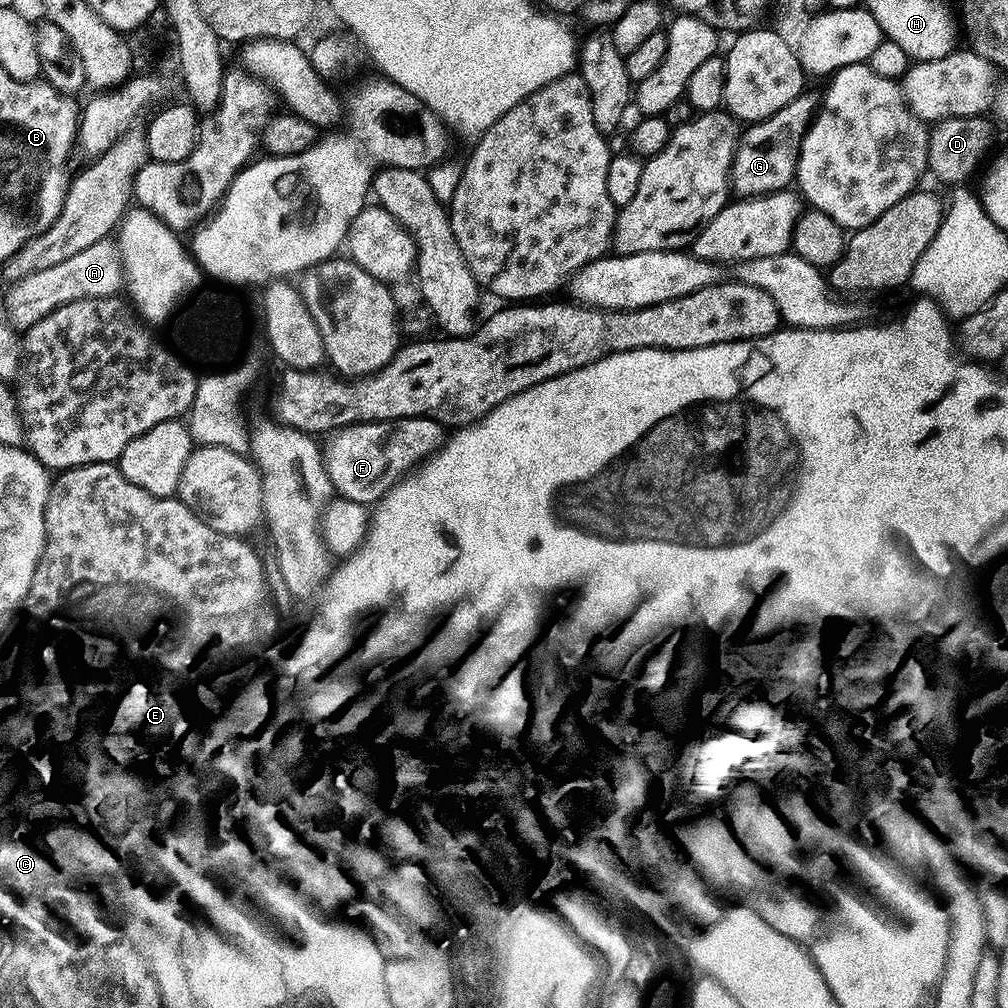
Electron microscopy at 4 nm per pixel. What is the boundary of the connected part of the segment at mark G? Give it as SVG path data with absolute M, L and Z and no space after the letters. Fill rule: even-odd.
M801 92L770 118L749 123L745 127L748 129L739 133L730 171L730 188L737 197L763 196L787 189L793 183L801 140L818 109L817 97L810 92Z

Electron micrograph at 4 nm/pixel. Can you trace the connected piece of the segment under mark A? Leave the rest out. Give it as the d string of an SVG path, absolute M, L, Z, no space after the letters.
M108 238L91 243L90 246L54 266L43 267L31 272L25 278L13 281L4 296L2 304L7 318L17 333L24 333L33 328L48 313L59 305L88 297L108 297L117 295L123 287L121 260L115 243Z

